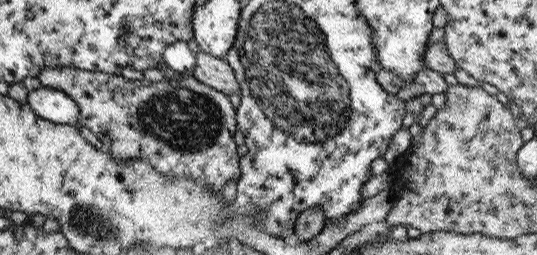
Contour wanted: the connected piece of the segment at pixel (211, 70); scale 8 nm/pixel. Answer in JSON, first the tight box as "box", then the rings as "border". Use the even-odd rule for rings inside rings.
{"box":[189,50,239,95],"border":[[[200,50],[195,53],[195,67],[189,75],[222,94],[230,95],[239,92],[230,65],[224,59],[210,56]]]}

